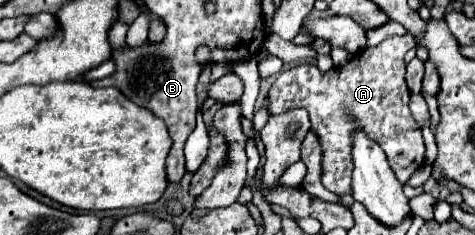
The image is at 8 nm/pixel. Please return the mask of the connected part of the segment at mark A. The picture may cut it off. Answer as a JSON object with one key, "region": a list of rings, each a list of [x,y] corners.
{"region":[[[394,36],[378,44],[376,48],[366,48],[354,54],[348,64],[320,74],[312,64],[302,64],[282,72],[268,92],[268,110],[270,114],[282,114],[286,110],[304,108],[310,114],[312,130],[318,134],[324,160],[322,160],[322,184],[338,194],[350,194],[350,144],[352,130],[362,130],[370,140],[376,140],[378,146],[388,156],[390,168],[402,184],[424,164],[424,140],[420,126],[416,124],[408,108],[408,86],[406,86],[406,66],[404,54],[416,48],[414,36]]]}

